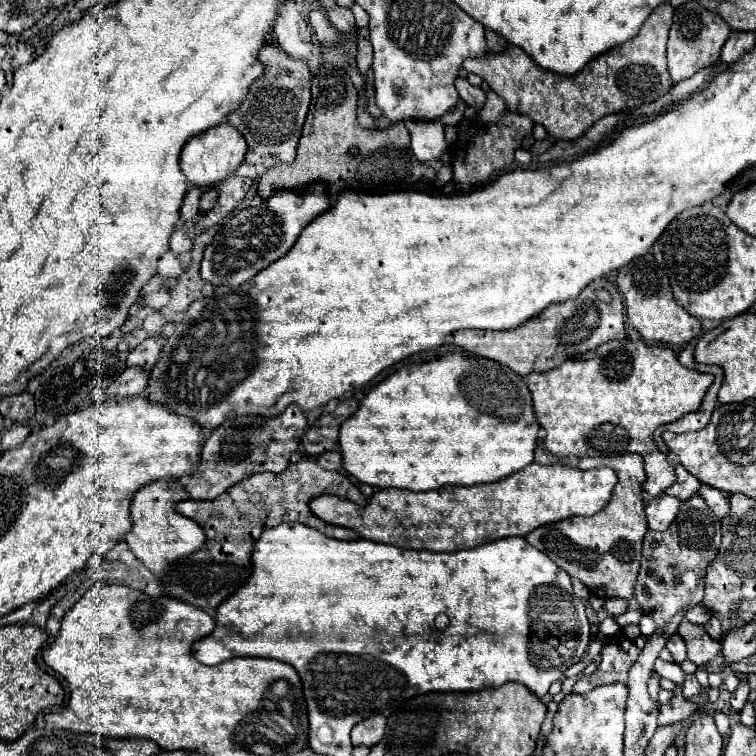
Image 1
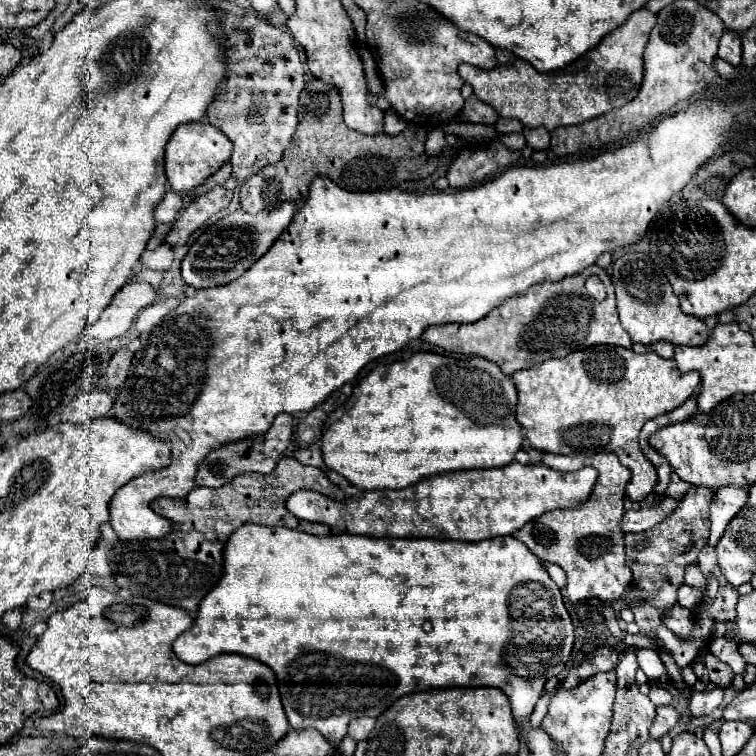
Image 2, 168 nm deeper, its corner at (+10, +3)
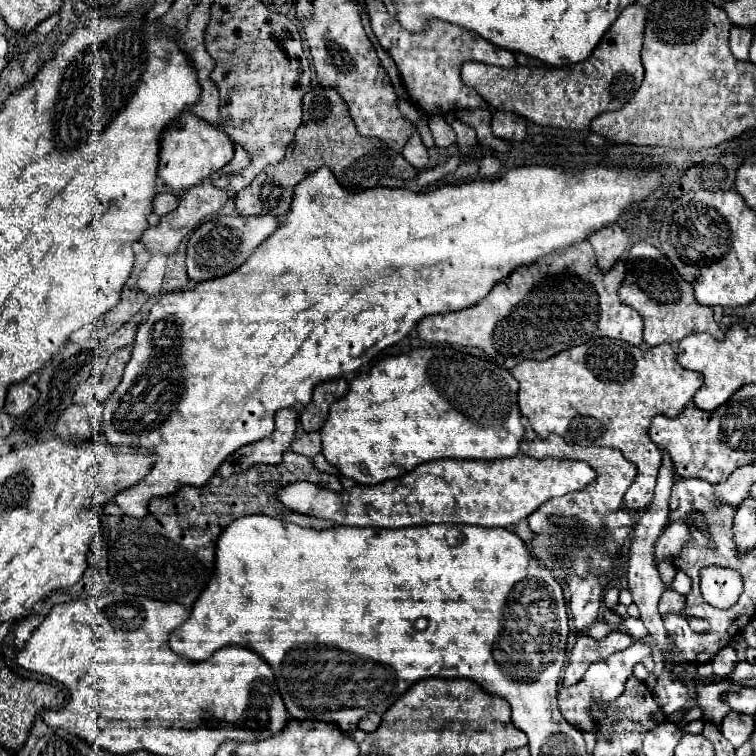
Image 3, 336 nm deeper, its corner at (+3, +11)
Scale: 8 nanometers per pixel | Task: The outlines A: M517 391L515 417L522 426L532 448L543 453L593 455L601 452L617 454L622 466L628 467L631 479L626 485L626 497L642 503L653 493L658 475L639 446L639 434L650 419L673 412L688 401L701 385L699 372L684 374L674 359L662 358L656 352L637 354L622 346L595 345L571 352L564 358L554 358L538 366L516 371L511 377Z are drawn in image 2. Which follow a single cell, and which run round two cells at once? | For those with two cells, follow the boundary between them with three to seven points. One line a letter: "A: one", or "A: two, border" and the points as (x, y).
A: one

